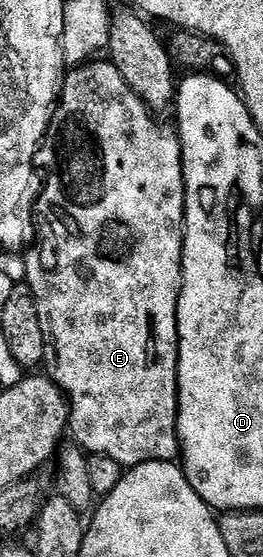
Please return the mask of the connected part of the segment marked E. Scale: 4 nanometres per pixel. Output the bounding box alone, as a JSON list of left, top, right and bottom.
[24,60,184,468]

